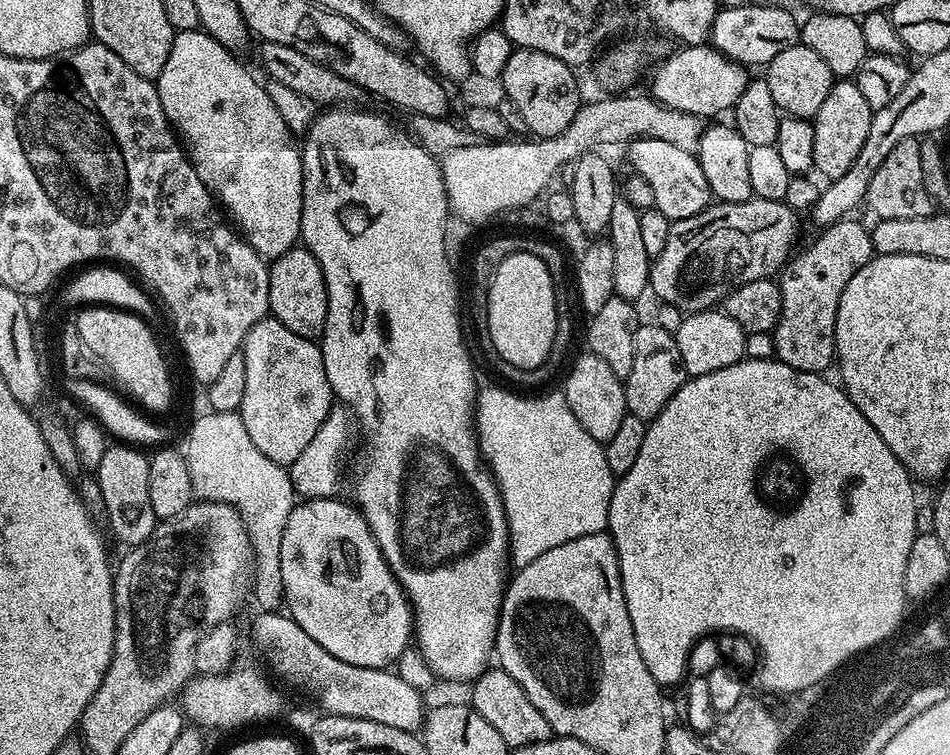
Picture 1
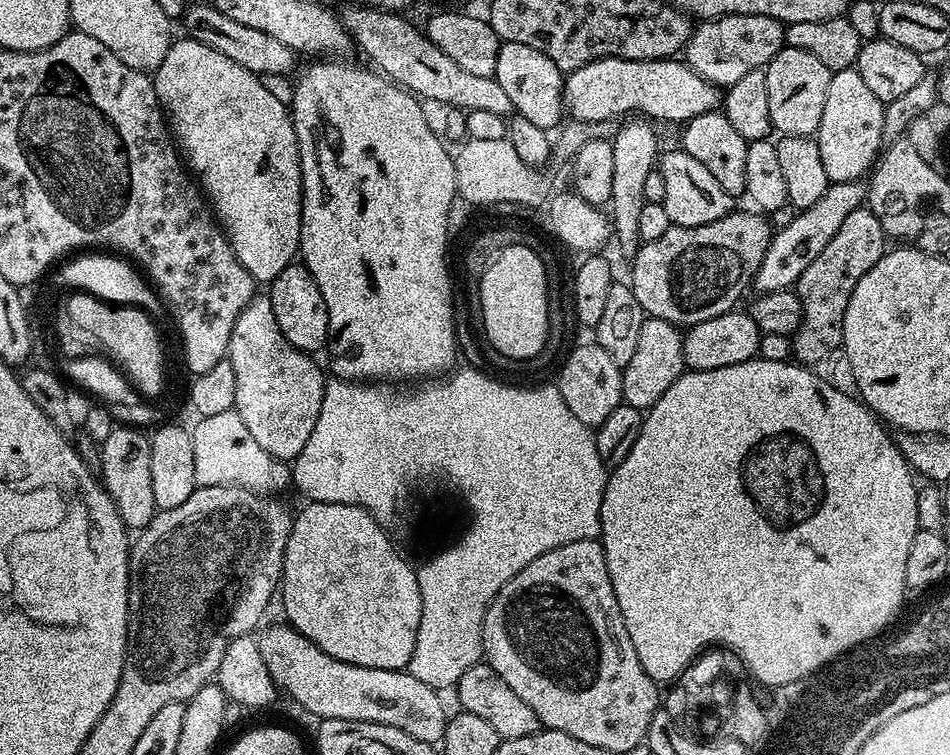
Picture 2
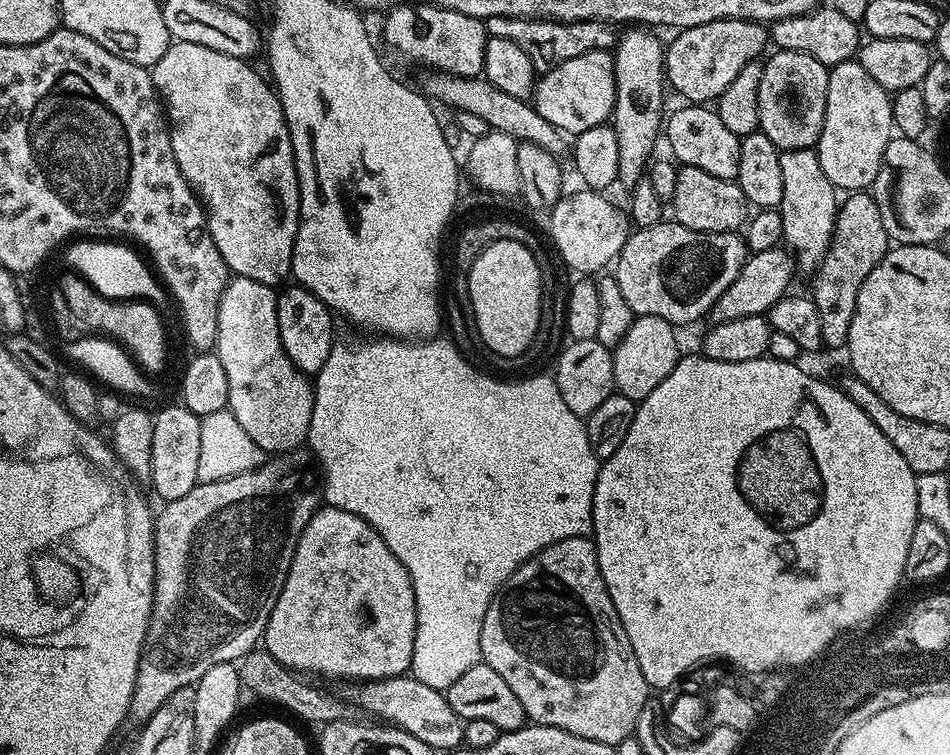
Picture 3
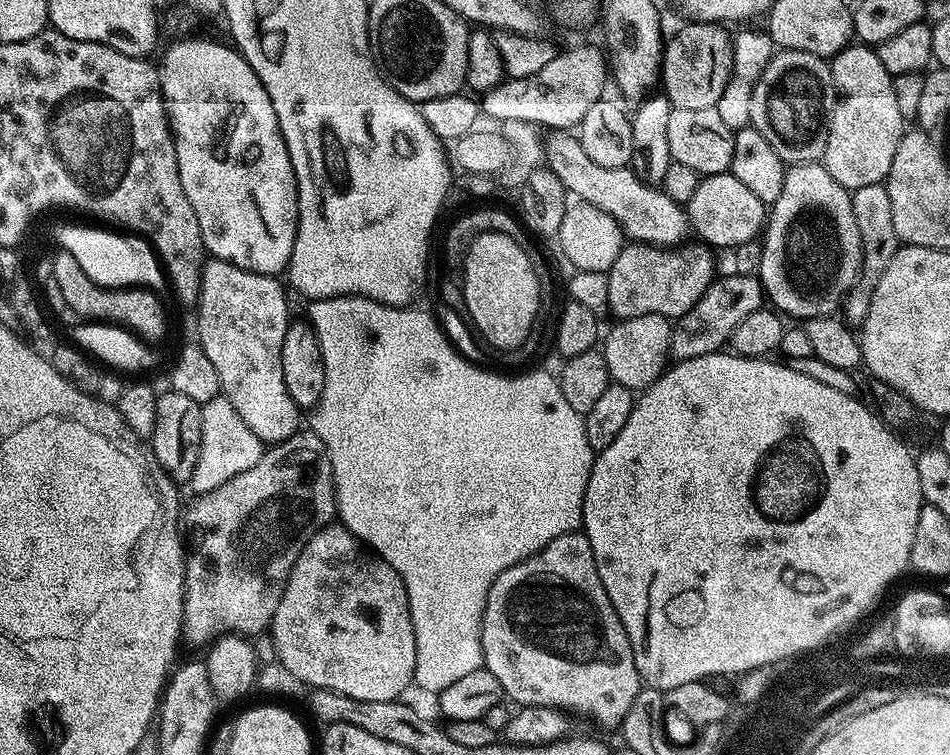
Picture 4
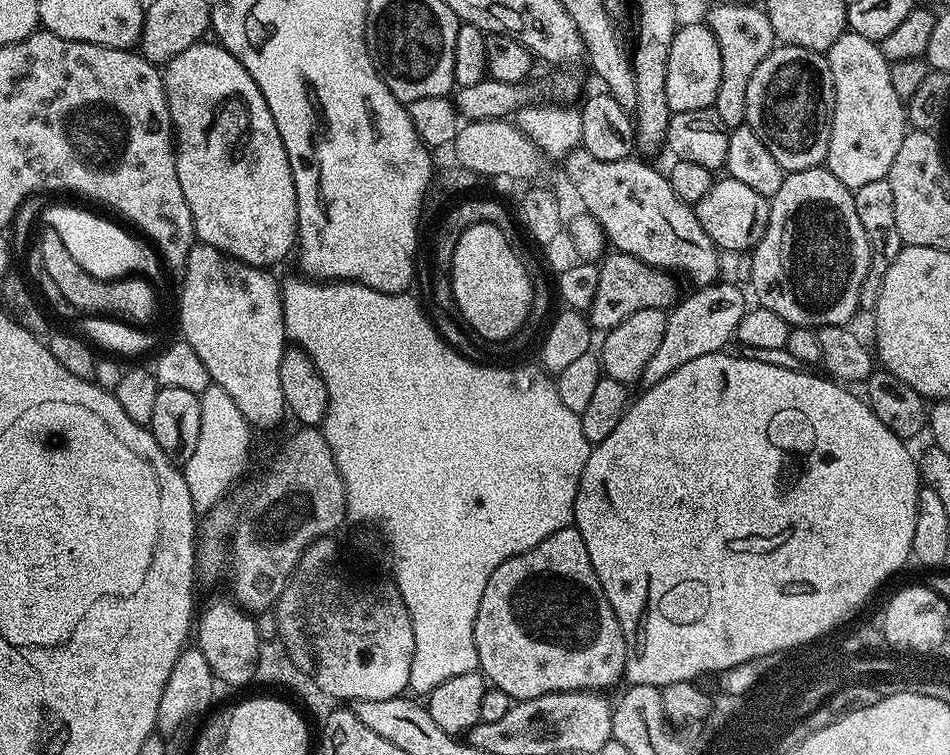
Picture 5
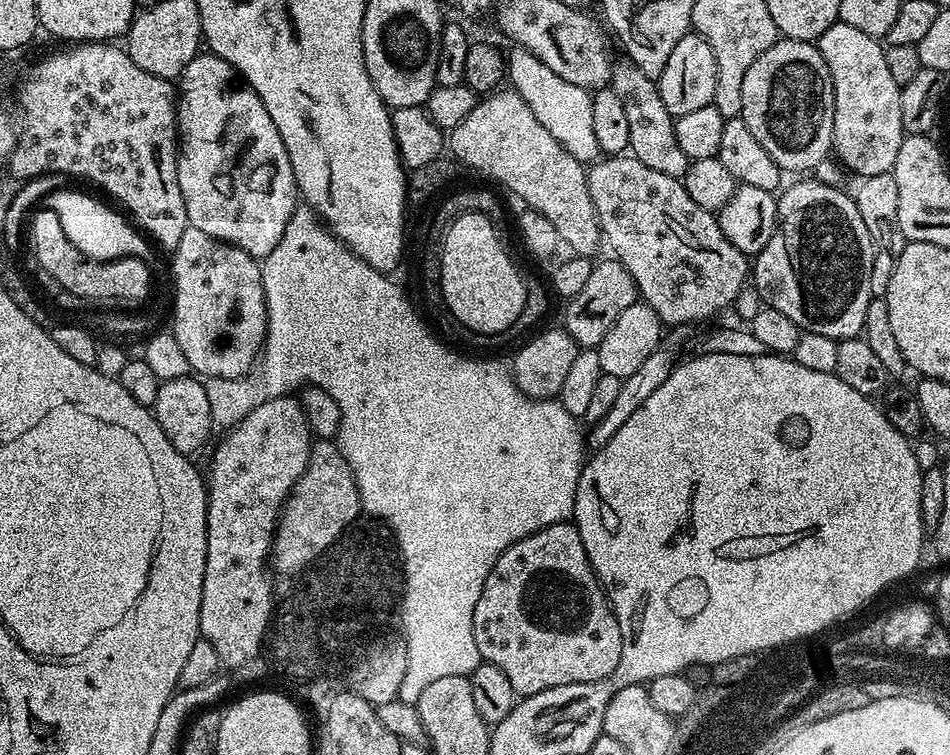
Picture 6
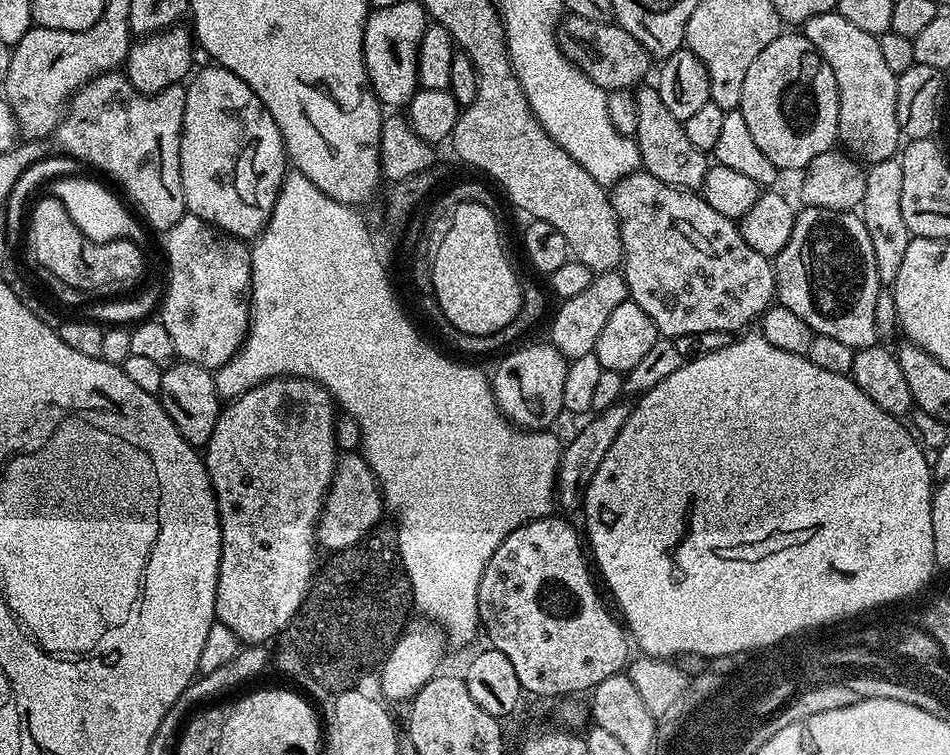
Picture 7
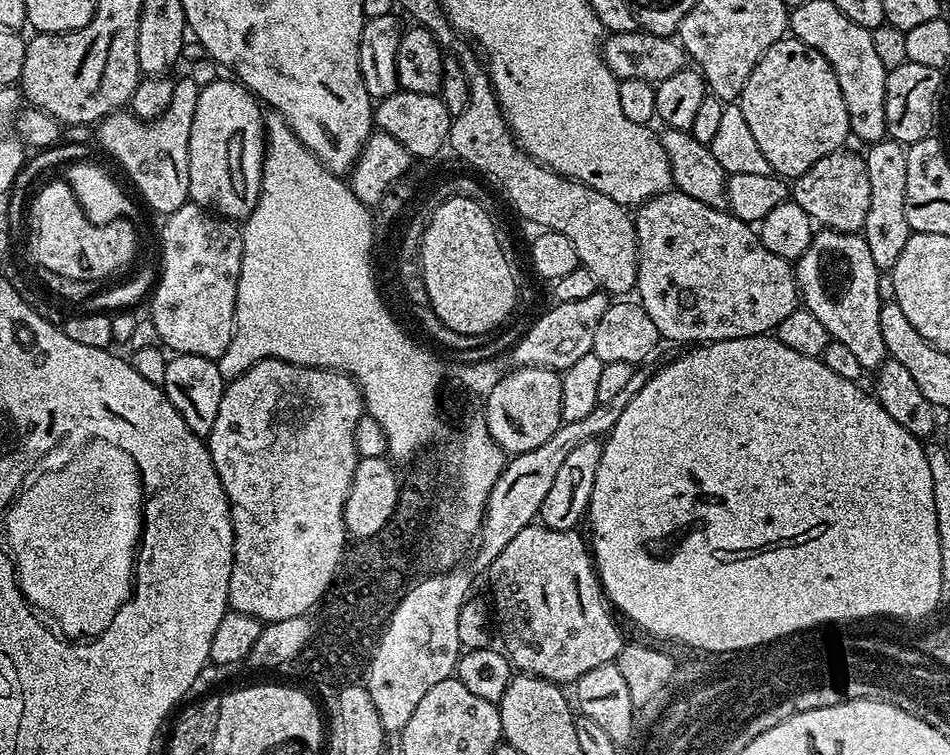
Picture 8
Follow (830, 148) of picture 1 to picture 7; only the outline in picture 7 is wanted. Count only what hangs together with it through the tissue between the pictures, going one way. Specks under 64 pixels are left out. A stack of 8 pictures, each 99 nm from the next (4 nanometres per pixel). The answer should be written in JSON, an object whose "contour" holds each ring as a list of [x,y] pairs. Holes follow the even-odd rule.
{"contour":[[[835,10],[818,14],[802,25],[802,35],[830,66],[838,86],[838,137],[856,160],[871,166],[893,159],[902,144],[896,117],[896,78],[882,58],[879,39],[852,25]]]}

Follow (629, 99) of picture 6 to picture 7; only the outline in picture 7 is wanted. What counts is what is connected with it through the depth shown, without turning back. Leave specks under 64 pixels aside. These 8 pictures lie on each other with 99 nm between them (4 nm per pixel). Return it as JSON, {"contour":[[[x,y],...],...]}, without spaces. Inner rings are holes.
{"contour":[[[659,87],[635,89],[638,102],[638,130],[634,137],[640,151],[640,163],[643,171],[649,172],[658,182],[666,182],[675,188],[699,190],[706,178],[706,170],[710,167],[709,157],[690,138],[686,138],[686,130],[682,121],[670,114],[666,102],[662,102]]]}

